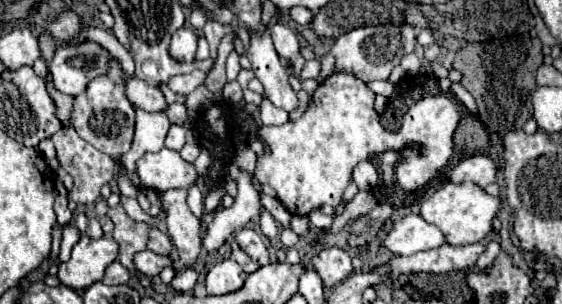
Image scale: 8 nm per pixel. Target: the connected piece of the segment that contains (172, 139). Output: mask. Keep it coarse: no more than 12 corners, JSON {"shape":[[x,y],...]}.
{"shape":[[172,125],[166,147],[180,151],[186,143],[186,129]]}

